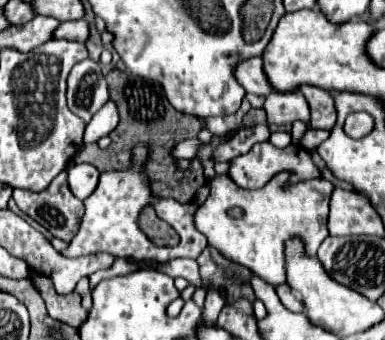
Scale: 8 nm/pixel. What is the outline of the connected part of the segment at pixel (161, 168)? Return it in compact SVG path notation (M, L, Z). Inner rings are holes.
M112 69L106 75L108 87L110 87L110 99L116 103L118 113L120 113L120 123L118 127L110 133L112 143L106 149L100 149L98 145L84 145L78 155L76 155L76 163L88 161L92 165L96 165L102 171L114 171L114 169L126 169L130 167L130 157L132 157L132 147L138 141L150 141L152 143L152 153L150 153L150 161L148 161L148 175L152 181L152 191L156 197L172 197L180 203L190 203L194 201L196 191L208 183L208 179L204 177L204 169L202 163L198 159L192 161L190 169L180 171L180 167L176 167L176 157L172 155L172 149L190 137L198 137L198 133L204 129L202 121L194 115L186 115L176 111L158 81L148 81L142 77L134 77L126 71L120 69Z

